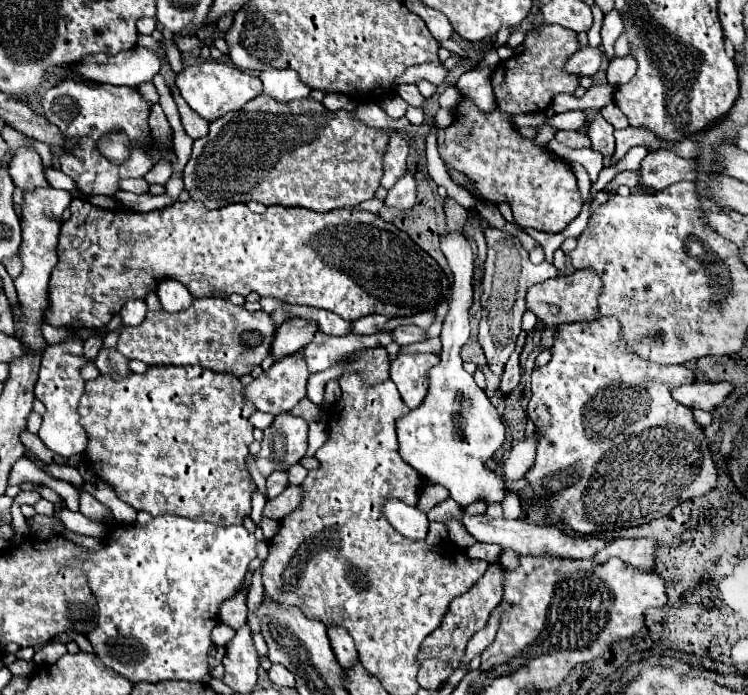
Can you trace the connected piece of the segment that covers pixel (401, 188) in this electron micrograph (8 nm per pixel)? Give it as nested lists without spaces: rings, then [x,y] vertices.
[[[408,171],[388,191],[384,205],[398,207],[398,209],[410,209],[410,207],[414,207],[414,203],[416,203],[416,179],[414,179],[414,173]]]

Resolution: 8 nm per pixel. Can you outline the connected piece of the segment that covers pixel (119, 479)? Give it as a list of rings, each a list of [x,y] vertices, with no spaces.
[[[156,365],[148,367],[146,375],[132,373],[116,381],[100,375],[94,381],[86,381],[86,393],[78,407],[90,439],[86,461],[98,477],[114,485],[114,491],[124,503],[138,511],[148,511],[152,517],[170,513],[188,519],[204,517],[218,525],[240,525],[250,515],[250,497],[256,491],[244,463],[248,445],[254,441],[254,427],[248,417],[256,407],[240,391],[242,383],[234,375],[214,373],[198,365]]]

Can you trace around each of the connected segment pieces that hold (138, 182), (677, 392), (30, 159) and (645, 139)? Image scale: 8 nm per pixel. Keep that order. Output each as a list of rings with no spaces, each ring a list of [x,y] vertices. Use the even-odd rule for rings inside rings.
[[[120,179],[120,189],[140,195],[140,193],[148,191],[148,185],[144,183],[144,179]]]
[[[688,383],[672,389],[672,397],[686,405],[686,407],[696,407],[704,411],[712,411],[716,405],[720,405],[726,395],[732,391],[730,383]]]
[[[24,145],[16,149],[10,161],[10,177],[14,185],[20,187],[22,191],[32,191],[36,187],[48,187],[40,155],[32,145]]]
[[[626,127],[622,131],[616,131],[614,137],[616,137],[616,153],[613,155],[612,165],[617,164],[626,155],[626,151],[636,145],[644,145],[648,151],[658,151],[664,147],[664,141],[658,141],[656,135],[648,133],[646,129]]]

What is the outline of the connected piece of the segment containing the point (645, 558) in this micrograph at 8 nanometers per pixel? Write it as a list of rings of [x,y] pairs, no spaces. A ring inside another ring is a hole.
[[[614,539],[612,543],[608,543],[604,549],[600,549],[592,561],[596,565],[602,565],[604,561],[618,557],[624,563],[632,565],[632,567],[646,567],[652,569],[654,565],[654,547],[656,541],[654,539]]]

